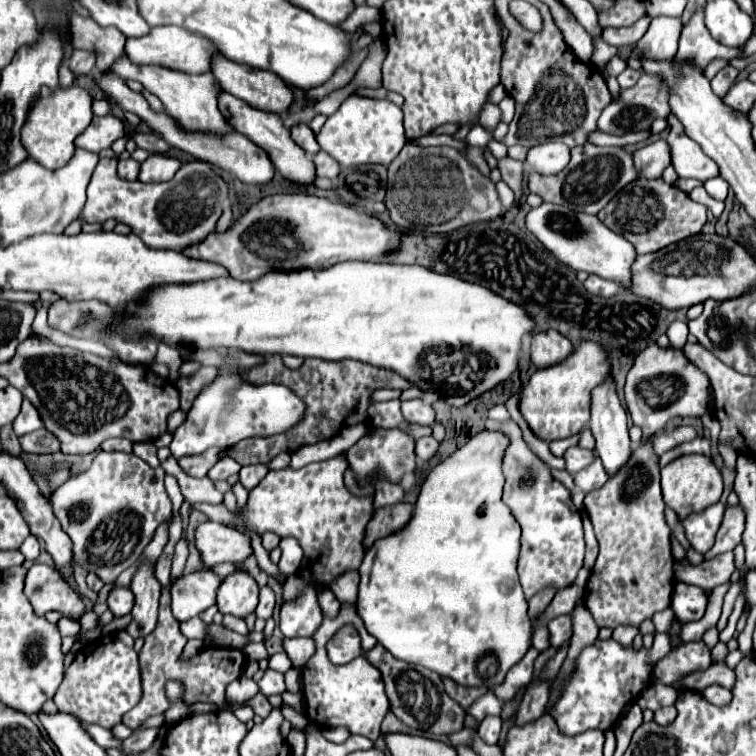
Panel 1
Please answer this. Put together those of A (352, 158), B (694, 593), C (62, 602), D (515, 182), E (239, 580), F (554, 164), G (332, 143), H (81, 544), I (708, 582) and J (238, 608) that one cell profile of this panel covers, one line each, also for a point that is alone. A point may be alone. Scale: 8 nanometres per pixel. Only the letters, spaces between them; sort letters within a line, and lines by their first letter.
A G
B
C
D
E J
F
H
I

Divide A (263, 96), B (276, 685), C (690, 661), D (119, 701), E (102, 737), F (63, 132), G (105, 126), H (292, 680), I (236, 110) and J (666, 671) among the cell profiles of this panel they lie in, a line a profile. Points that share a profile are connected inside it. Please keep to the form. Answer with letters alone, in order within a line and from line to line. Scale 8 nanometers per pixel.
A
B
C J
D
E
F
G
H
I

